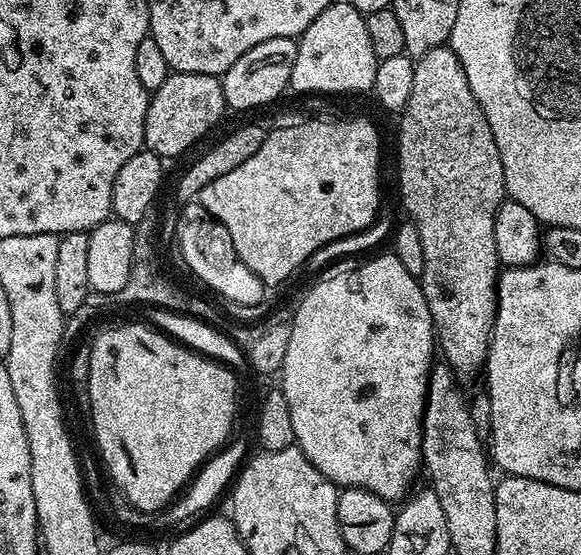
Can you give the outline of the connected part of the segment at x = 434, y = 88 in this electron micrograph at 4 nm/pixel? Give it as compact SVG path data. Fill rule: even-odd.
M450 45L433 48L433 52L425 52L415 62L413 72L413 89L409 95L409 104L398 115L399 118L399 194L403 197L403 206L407 209L406 217L417 228L421 236L421 248L425 251L425 268L421 275L421 285L425 304L429 304L429 316L431 324L435 327L437 350L442 361L447 364L456 376L471 378L475 373L482 371L487 365L487 349L491 343L491 333L495 323L495 295L497 283L501 273L499 257L497 256L497 244L493 244L493 224L497 216L497 208L505 200L507 185L501 168L501 152L497 152L497 140L493 140L493 132L489 129L489 120L485 120L485 112L477 104L473 96L473 88L469 88L469 80L465 80L465 68L461 68L461 62L451 51Z

